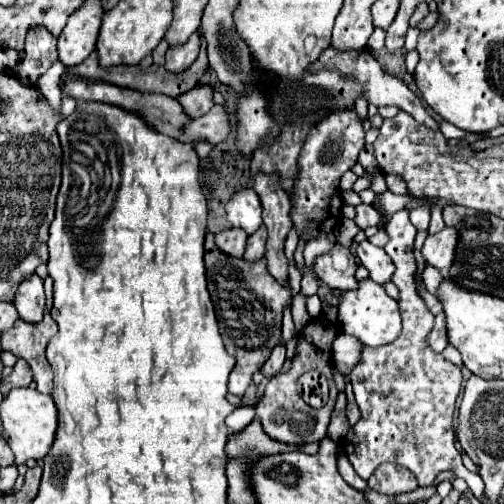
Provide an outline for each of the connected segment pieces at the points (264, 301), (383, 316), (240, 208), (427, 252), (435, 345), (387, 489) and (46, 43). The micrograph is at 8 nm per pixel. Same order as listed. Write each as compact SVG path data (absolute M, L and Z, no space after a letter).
M206 234L204 242L204 264L208 278L208 292L214 304L216 320L220 326L222 340L226 350L234 350L236 366L230 374L228 390L230 394L244 396L246 388L252 382L252 376L264 366L272 348L280 342L280 326L282 326L282 310L290 298L290 286L280 288L268 270L264 268L264 258L256 264L248 264L246 260L232 260L232 256L224 256L216 252L214 234Z
M370 278L360 280L358 290L342 294L340 306L338 306L338 322L340 322L340 328L344 334L358 338L364 346L372 346L372 348L386 346L386 344L394 342L402 330L398 302L392 300L384 292L384 288Z
M242 190L226 204L228 222L234 228L242 228L248 236L262 226L262 204L254 190Z
M442 228L436 234L428 234L422 246L422 256L426 266L434 266L438 270L448 270L454 260L454 248L456 248L456 230L454 228Z
M438 314L438 316L436 316L436 324L434 324L434 330L430 332L428 342L430 342L430 346L432 346L434 352L442 352L442 350L448 346L448 334L446 334L444 314Z
M380 464L376 468L376 472L368 478L368 486L372 490L378 490L382 494L400 494L400 492L410 492L418 488L418 482L414 478L414 474L398 464Z
M36 28L28 32L24 54L24 60L16 66L14 74L26 86L36 86L38 78L56 62L56 38L50 32L44 32L44 28Z

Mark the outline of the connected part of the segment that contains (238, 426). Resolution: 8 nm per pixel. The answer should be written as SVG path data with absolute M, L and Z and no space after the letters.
M251 406L236 407L234 412L226 418L228 434L238 434L242 432L256 416L255 408Z

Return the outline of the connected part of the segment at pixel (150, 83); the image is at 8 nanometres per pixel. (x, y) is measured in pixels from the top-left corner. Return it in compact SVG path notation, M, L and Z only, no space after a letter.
M200 32L200 40L202 40L202 46L200 46L200 56L198 56L198 60L192 64L192 68L188 68L188 72L182 72L180 76L168 76L168 72L164 72L164 68L158 68L158 66L144 66L144 68L134 66L134 68L110 68L110 70L106 70L106 68L100 68L96 52L92 52L92 56L88 56L88 60L84 60L84 64L80 64L80 68L70 68L70 70L72 70L72 72L80 72L80 76L98 78L98 80L108 80L110 84L116 84L116 86L124 86L124 88L132 88L132 90L140 90L140 92L160 92L160 94L178 98L180 94L192 90L194 86L198 86L202 74L208 70L206 40L202 38L202 32Z

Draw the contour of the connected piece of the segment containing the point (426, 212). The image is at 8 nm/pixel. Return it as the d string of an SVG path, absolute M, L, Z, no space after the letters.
M418 206L410 210L410 220L418 230L428 230L430 226L430 208L426 206Z

